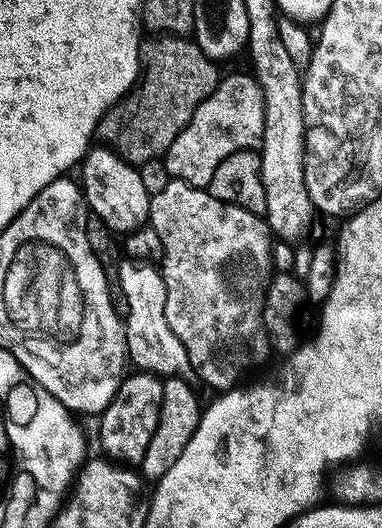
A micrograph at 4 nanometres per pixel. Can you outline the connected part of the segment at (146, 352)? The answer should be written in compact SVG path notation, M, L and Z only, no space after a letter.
M124 258L118 264L119 287L127 302L125 326L127 329L127 357L140 372L160 377L187 377L192 374L191 362L185 353L185 345L177 341L169 321L165 321L165 281L163 272L154 263L138 263Z

